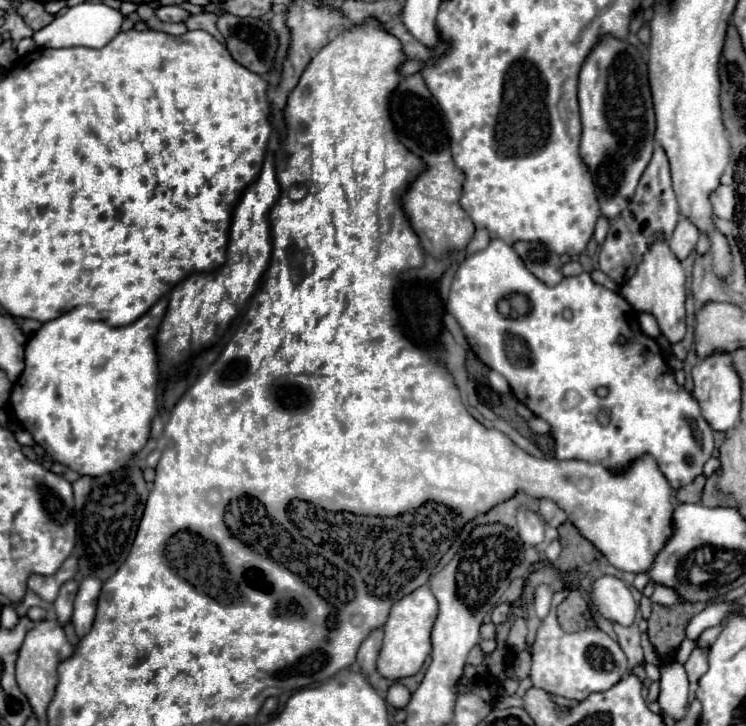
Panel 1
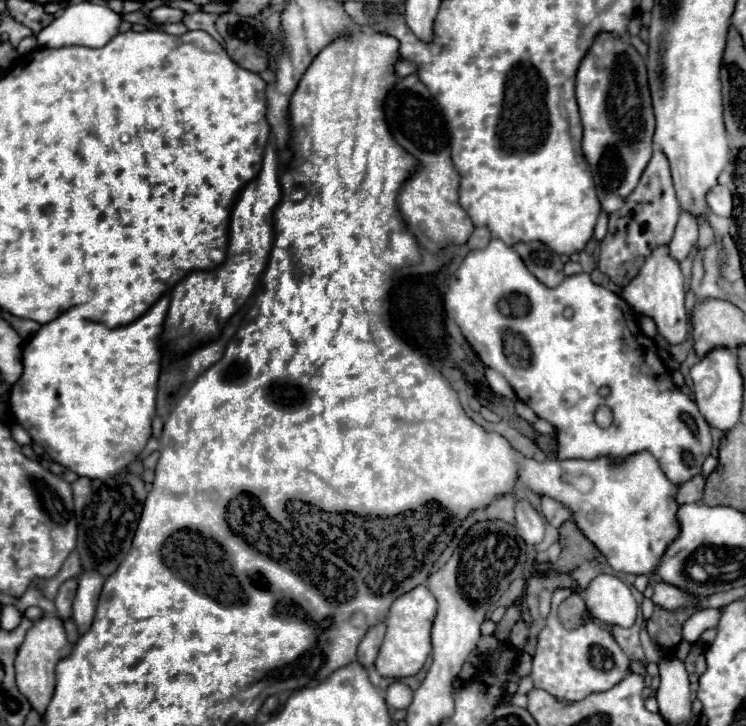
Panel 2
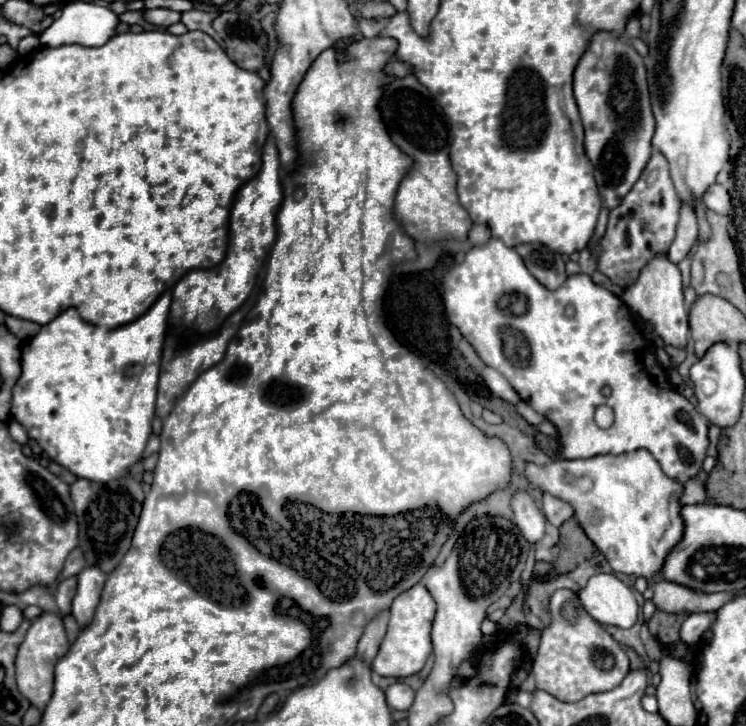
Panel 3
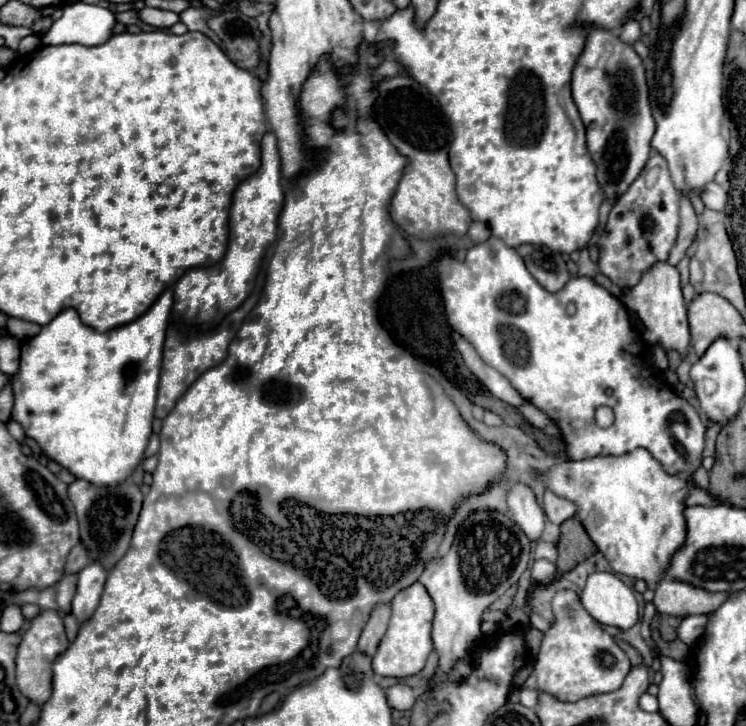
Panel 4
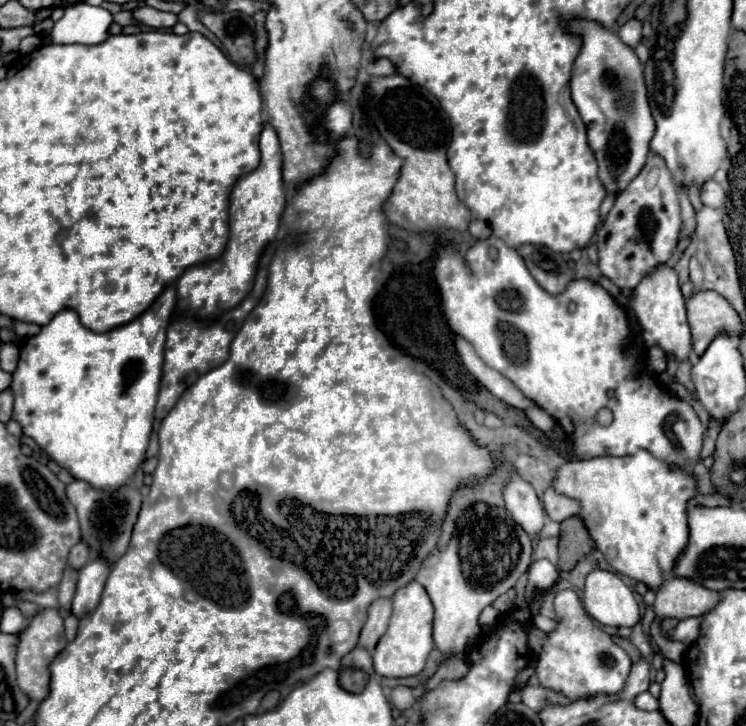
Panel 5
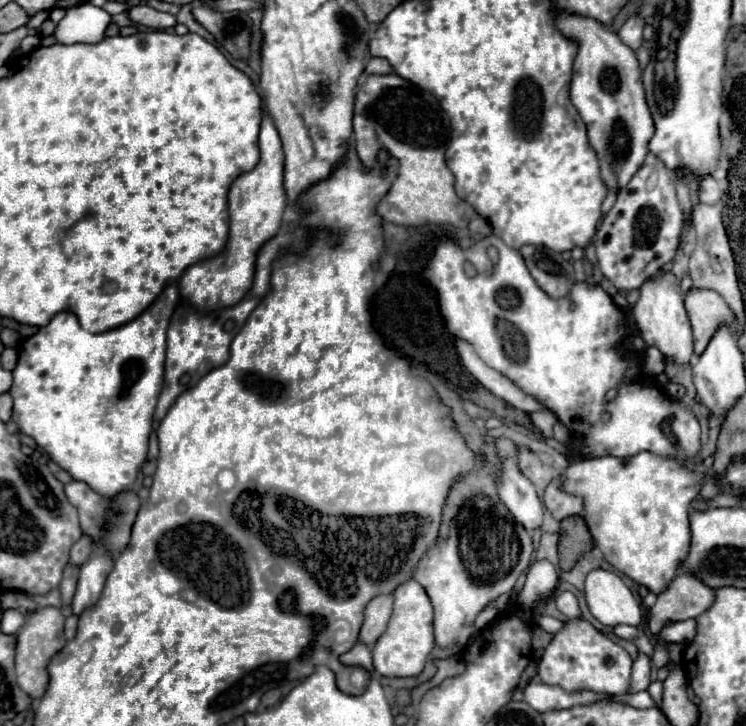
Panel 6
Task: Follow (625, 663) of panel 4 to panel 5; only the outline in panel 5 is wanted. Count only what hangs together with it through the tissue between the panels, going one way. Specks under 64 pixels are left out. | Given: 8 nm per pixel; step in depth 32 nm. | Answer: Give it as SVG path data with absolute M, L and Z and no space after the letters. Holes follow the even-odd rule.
M564 590L556 594L554 608L558 614L558 628L548 634L548 642L536 664L536 676L542 686L562 692L568 698L586 694L618 694L626 686L632 660L612 642L612 638L596 628L586 616L576 592Z

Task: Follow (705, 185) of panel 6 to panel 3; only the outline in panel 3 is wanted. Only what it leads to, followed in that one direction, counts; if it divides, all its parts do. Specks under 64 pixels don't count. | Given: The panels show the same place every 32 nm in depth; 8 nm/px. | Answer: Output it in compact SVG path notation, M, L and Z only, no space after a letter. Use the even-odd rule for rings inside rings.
M712 184L708 188L708 192L704 192L702 202L706 204L708 210L714 210L718 214L728 214L728 210L730 210L730 194L720 184Z

